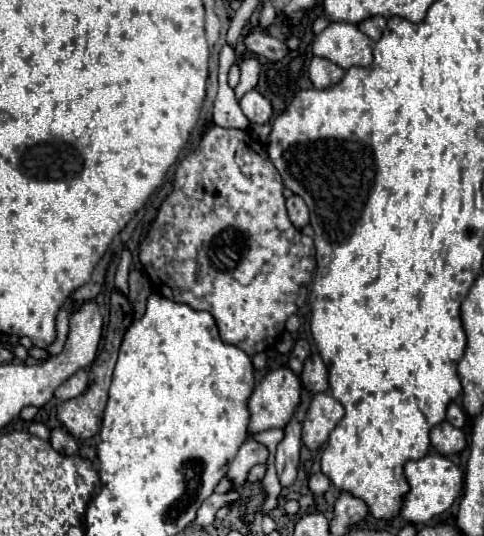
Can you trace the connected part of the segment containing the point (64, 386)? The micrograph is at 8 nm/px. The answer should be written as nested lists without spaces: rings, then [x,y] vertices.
[[[81,369],[73,375],[73,377],[69,377],[65,383],[61,383],[59,387],[57,387],[57,391],[55,391],[55,399],[59,399],[59,401],[67,401],[67,399],[73,399],[73,397],[77,397],[77,395],[81,395],[83,391],[85,391],[85,387],[88,385],[88,375],[84,369]]]

